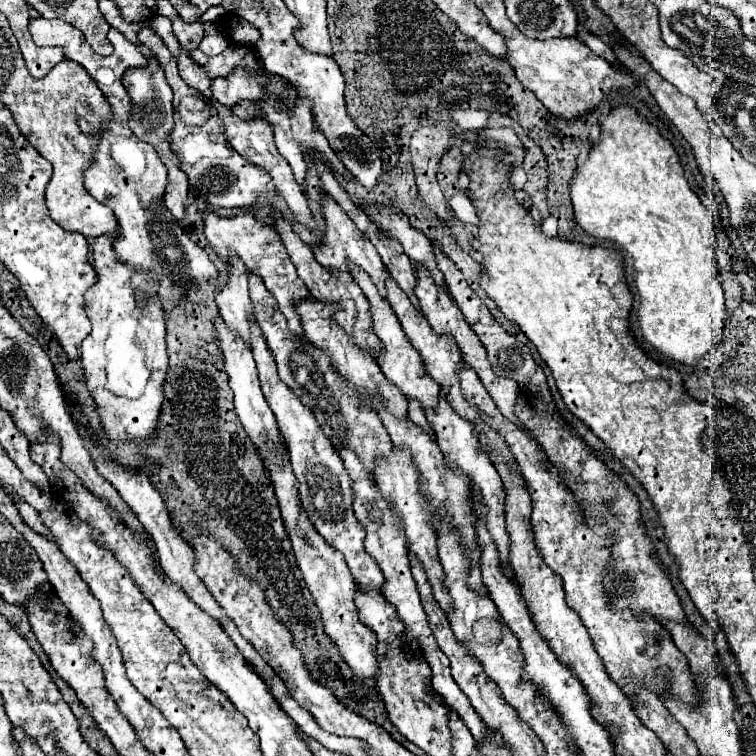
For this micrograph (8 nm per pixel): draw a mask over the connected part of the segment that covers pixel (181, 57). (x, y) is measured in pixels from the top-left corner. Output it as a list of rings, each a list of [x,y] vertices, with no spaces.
[[[182,50],[178,56],[176,56],[176,62],[178,62],[178,72],[182,76],[182,80],[204,94],[204,98],[212,98],[212,92],[210,92],[210,78],[208,74],[204,74],[204,70],[200,70],[200,66],[190,58],[190,52],[188,50]]]

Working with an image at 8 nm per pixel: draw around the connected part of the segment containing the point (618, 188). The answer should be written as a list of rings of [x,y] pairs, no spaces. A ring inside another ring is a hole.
[[[616,106],[600,124],[600,140],[596,144],[592,144],[584,164],[576,170],[574,178],[570,180],[570,196],[572,196],[572,206],[576,212],[576,220],[578,224],[592,236],[600,238],[600,240],[610,240],[614,244],[618,244],[622,250],[626,250],[632,260],[634,260],[634,280],[638,286],[638,294],[640,294],[640,310],[638,310],[638,318],[640,318],[640,328],[644,334],[644,340],[654,346],[660,354],[682,362],[682,364],[692,364],[698,358],[702,358],[712,346],[716,346],[722,340],[722,328],[724,328],[724,316],[726,316],[726,308],[724,308],[724,290],[722,284],[718,280],[718,264],[716,264],[716,254],[714,254],[714,244],[716,244],[716,234],[714,234],[714,220],[710,210],[702,204],[702,200],[690,190],[686,178],[684,178],[684,170],[678,158],[678,152],[674,150],[674,146],[656,130],[656,126],[652,126],[650,122],[646,122],[636,108],[632,106]]]

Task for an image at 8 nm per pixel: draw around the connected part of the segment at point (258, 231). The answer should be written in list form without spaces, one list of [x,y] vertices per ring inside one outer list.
[[[204,212],[204,226],[206,226],[206,238],[208,238],[210,246],[214,248],[214,252],[222,260],[228,260],[230,252],[236,252],[240,256],[240,260],[248,266],[250,272],[262,276],[266,288],[278,300],[280,312],[288,320],[288,328],[294,334],[302,336],[304,330],[302,330],[300,318],[298,318],[292,302],[306,298],[308,288],[304,286],[304,282],[296,274],[296,268],[294,268],[294,264],[292,264],[292,260],[290,260],[290,256],[288,256],[288,252],[286,252],[286,248],[284,248],[284,244],[280,240],[278,232],[276,232],[276,228],[266,224],[264,220],[258,220],[254,212],[242,212],[238,216],[228,216],[228,218],[220,218],[214,212]]]

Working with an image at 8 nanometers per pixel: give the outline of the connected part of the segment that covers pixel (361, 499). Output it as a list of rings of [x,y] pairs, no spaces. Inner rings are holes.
[[[338,450],[344,468],[348,470],[348,476],[352,478],[352,492],[354,492],[354,514],[358,518],[358,522],[364,524],[366,530],[366,540],[364,540],[364,548],[366,552],[376,560],[376,564],[380,566],[380,570],[384,572],[384,584],[382,584],[382,594],[386,596],[386,600],[390,604],[396,606],[400,620],[406,624],[406,636],[408,636],[408,644],[412,648],[412,652],[426,660],[432,668],[432,686],[436,692],[442,694],[446,706],[450,710],[454,710],[464,724],[472,730],[472,736],[476,740],[484,738],[484,722],[480,720],[480,716],[472,710],[472,704],[468,702],[468,698],[464,696],[464,692],[456,686],[452,674],[450,674],[450,666],[448,666],[448,656],[438,648],[436,638],[432,636],[432,630],[428,626],[426,620],[426,612],[420,604],[418,598],[418,590],[416,590],[416,580],[410,574],[410,562],[408,562],[408,550],[404,546],[404,538],[400,538],[400,530],[396,530],[396,522],[400,522],[400,518],[396,518],[396,514],[392,514],[392,510],[388,510],[388,502],[384,502],[384,496],[380,494],[380,488],[376,486],[376,482],[372,482],[372,478],[368,478],[368,474],[364,474],[364,466],[360,466],[360,458],[356,458],[356,454],[352,454],[352,450]]]

